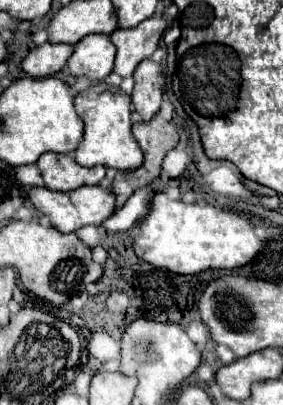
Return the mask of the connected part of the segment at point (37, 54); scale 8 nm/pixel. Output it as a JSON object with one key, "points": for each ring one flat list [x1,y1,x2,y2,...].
{"points":[[44,43,42,47,34,47,28,53,28,57,22,61,22,69,30,77,48,77,52,73,58,73,66,65,72,51,72,45]]}

